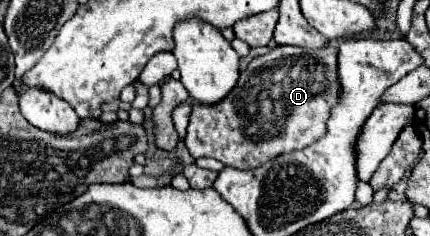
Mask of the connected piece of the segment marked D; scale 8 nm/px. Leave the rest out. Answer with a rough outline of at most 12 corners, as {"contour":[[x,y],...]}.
{"contour":[[276,45],[186,147],[254,169],[326,135],[338,51]]}

